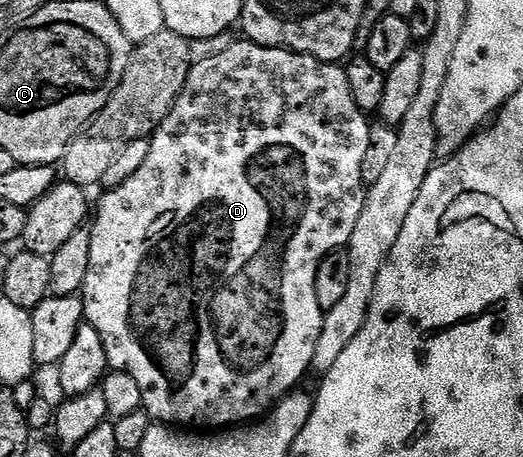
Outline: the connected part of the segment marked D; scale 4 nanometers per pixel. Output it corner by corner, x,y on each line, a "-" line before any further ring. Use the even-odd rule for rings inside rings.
234,41
222,53
214,53
205,59
196,59
190,73
186,77
186,85
174,101
174,109
162,121
158,130
150,136
150,157
146,157
143,165
138,165
138,173
130,177
130,181
122,181
112,191
101,194
100,204
95,204
94,214
90,219
92,236
90,237
90,269
86,273
86,281
82,298
84,301
84,317
87,326
98,329
98,337
102,337
102,345
106,345
106,357
109,368
113,371
125,371
134,377
138,389
142,389
143,410
148,412
149,419
160,425
171,425
176,429
231,429
237,425
247,424
268,414
285,395
297,390
304,379
304,374
312,371
314,353
318,345
318,337
322,333
325,311
318,305
318,297
314,293
314,277
318,277
318,265
332,251
347,248
350,237
354,233
354,225
358,225
358,217
362,217
362,205
366,198
366,184
362,181
362,160
366,153
366,144
370,142
372,123
369,116
358,109
354,101
354,93
350,93
348,72
340,63
323,63
309,55
299,55
297,51
286,51
282,47
263,47
257,43

